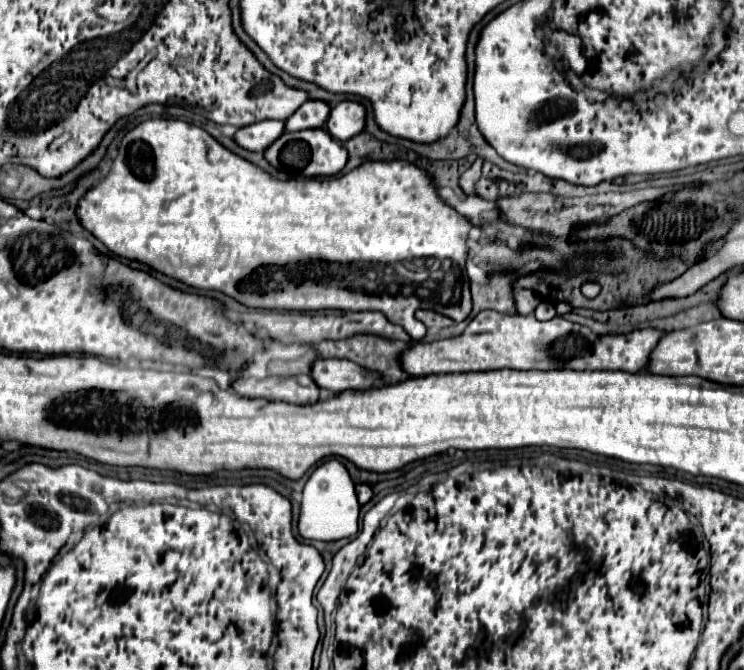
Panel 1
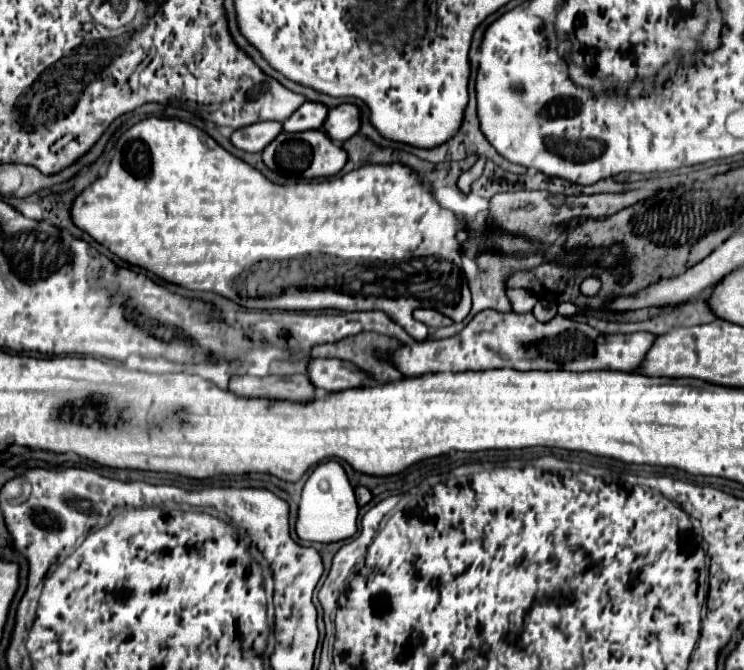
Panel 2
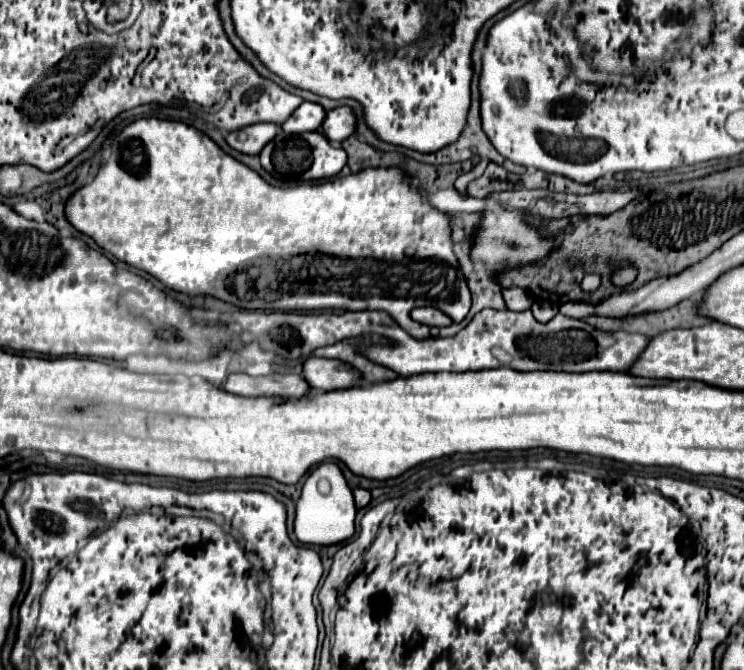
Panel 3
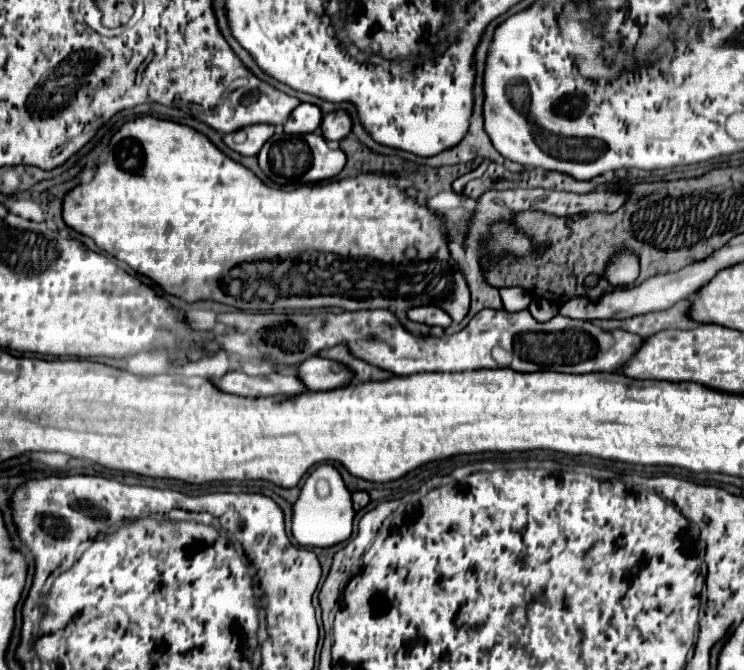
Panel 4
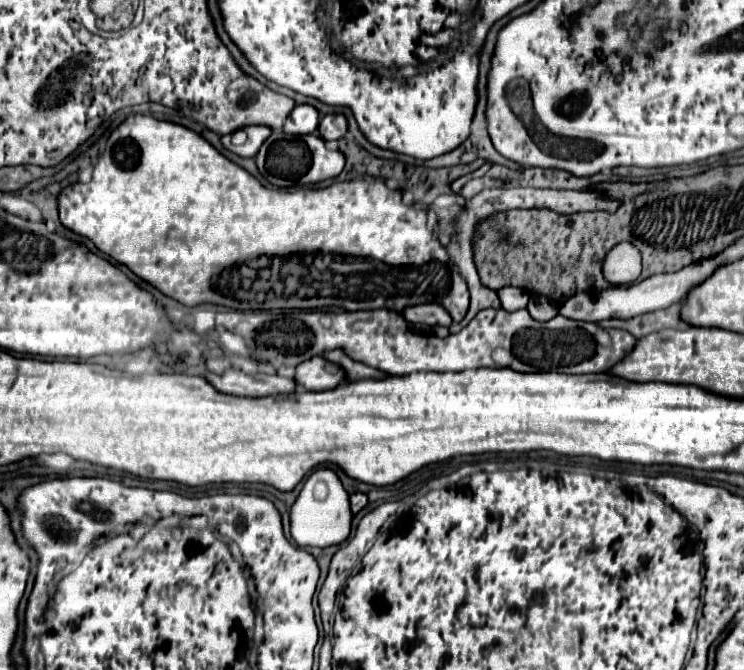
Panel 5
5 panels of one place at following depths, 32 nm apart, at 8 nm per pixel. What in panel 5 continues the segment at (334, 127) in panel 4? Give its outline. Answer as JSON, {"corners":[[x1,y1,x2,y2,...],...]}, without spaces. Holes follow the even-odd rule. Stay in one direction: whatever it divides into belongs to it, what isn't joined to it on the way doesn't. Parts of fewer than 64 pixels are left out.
{"corners":[[328,114,318,124,322,140,340,140,346,134,346,118,342,114]]}

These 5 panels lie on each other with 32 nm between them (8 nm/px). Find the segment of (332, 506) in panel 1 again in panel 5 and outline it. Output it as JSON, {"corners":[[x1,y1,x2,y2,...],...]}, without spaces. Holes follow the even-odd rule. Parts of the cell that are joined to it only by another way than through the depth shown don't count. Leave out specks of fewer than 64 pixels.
{"corners":[[330,468,314,470,306,480,300,496,290,508,290,534,296,540,296,544,302,548,306,546,328,548,334,544,342,544,350,534,350,522,352,522,350,500,336,472,332,472]]}

